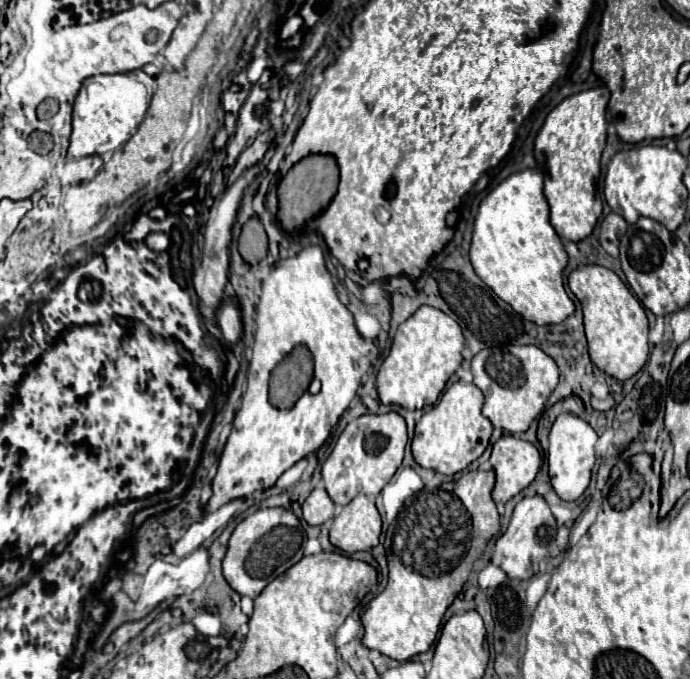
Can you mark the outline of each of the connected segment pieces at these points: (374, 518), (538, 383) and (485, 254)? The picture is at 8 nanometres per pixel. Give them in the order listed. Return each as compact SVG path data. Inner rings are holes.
M358 495L332 519L330 543L344 553L370 551L378 545L380 531L382 521L374 499Z
M506 345L502 349L482 349L472 359L474 385L484 393L482 415L498 429L512 435L524 433L544 411L550 393L558 385L558 365L536 345Z
M526 169L512 173L486 195L474 221L470 261L478 277L518 315L536 325L554 325L574 313L574 303L562 279L568 255L550 225L542 187L542 175Z

